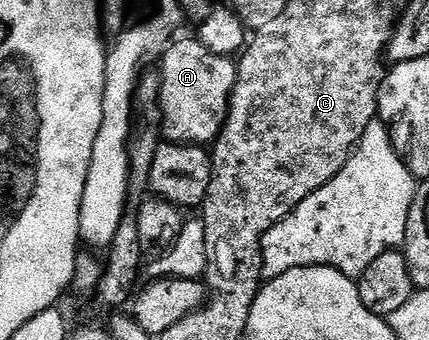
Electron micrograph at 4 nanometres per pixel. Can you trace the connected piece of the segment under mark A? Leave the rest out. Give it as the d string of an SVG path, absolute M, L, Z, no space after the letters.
M174 39L160 57L161 74L161 135L170 144L196 144L209 146L216 141L223 130L225 119L229 113L229 99L237 81L237 60L231 56L211 54L200 39Z

